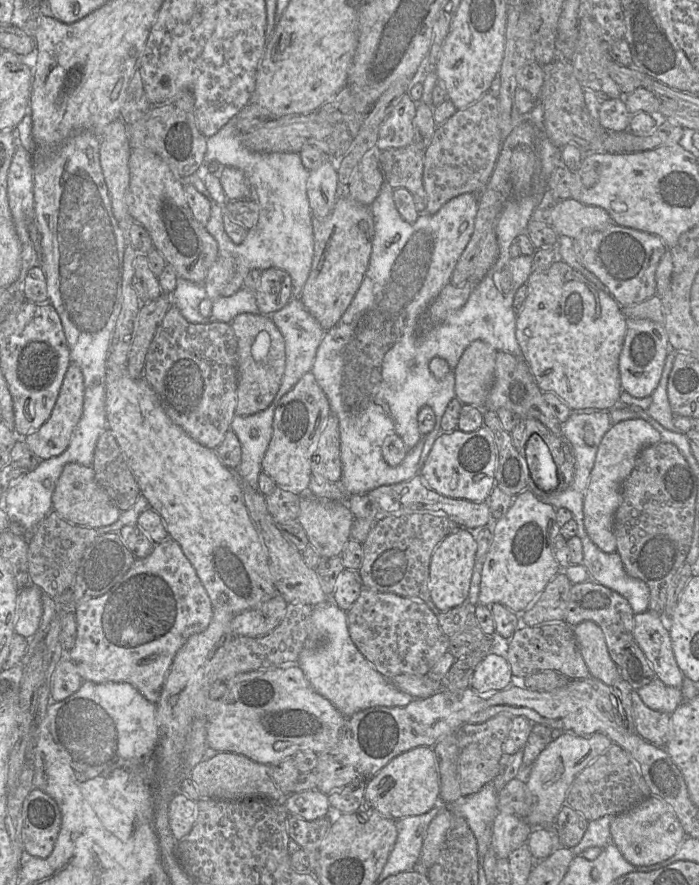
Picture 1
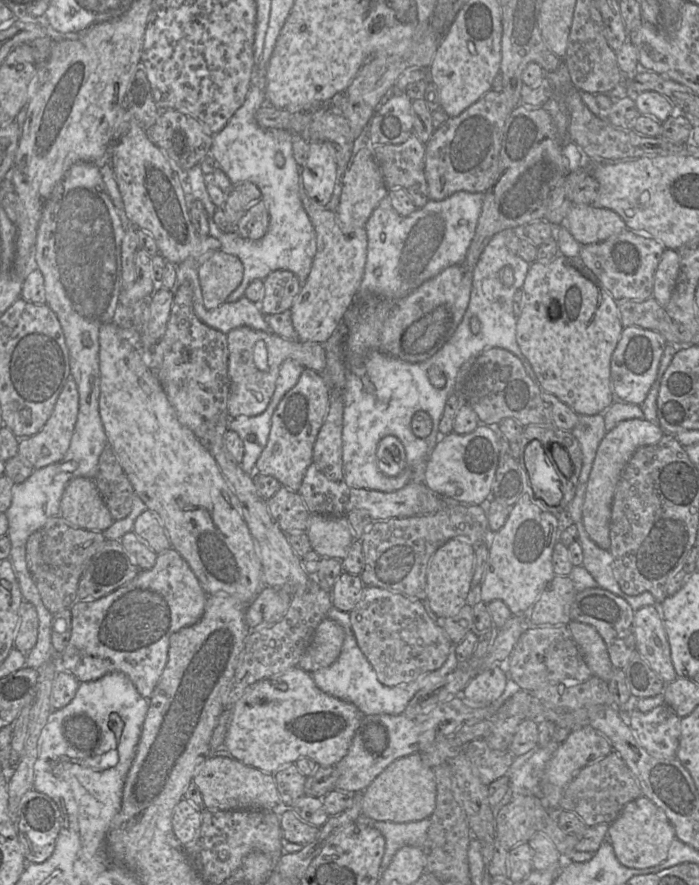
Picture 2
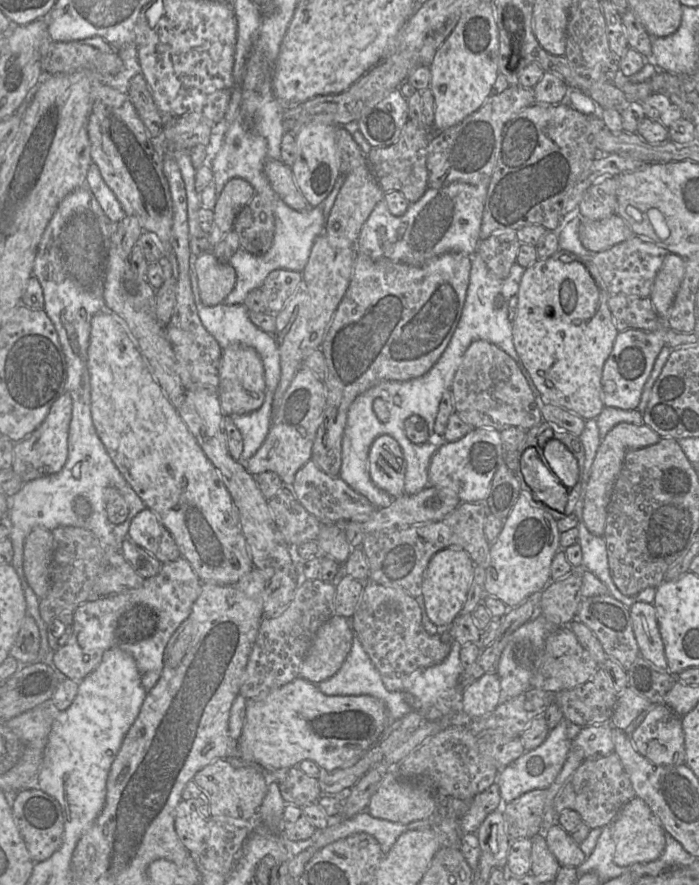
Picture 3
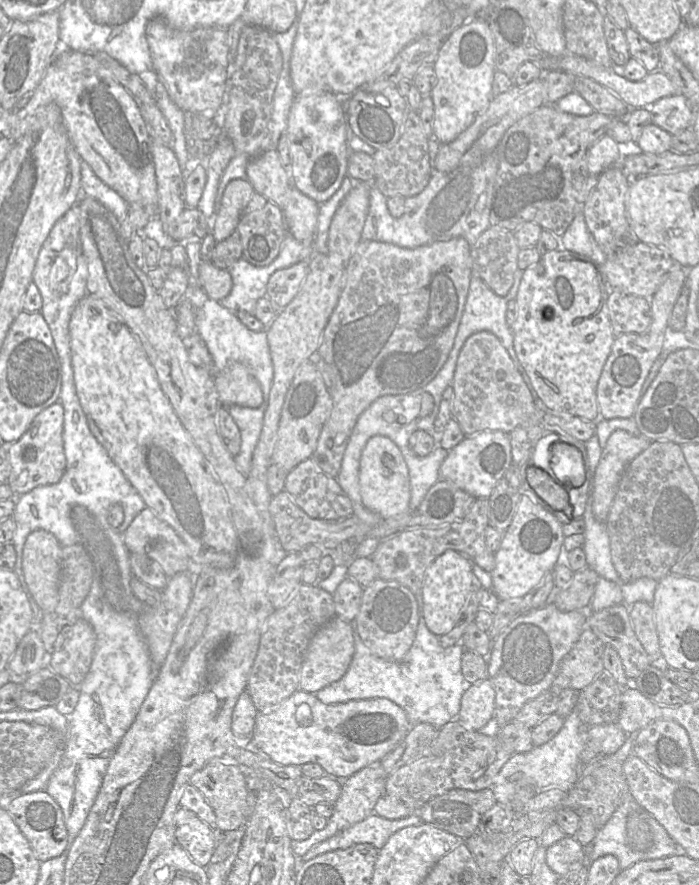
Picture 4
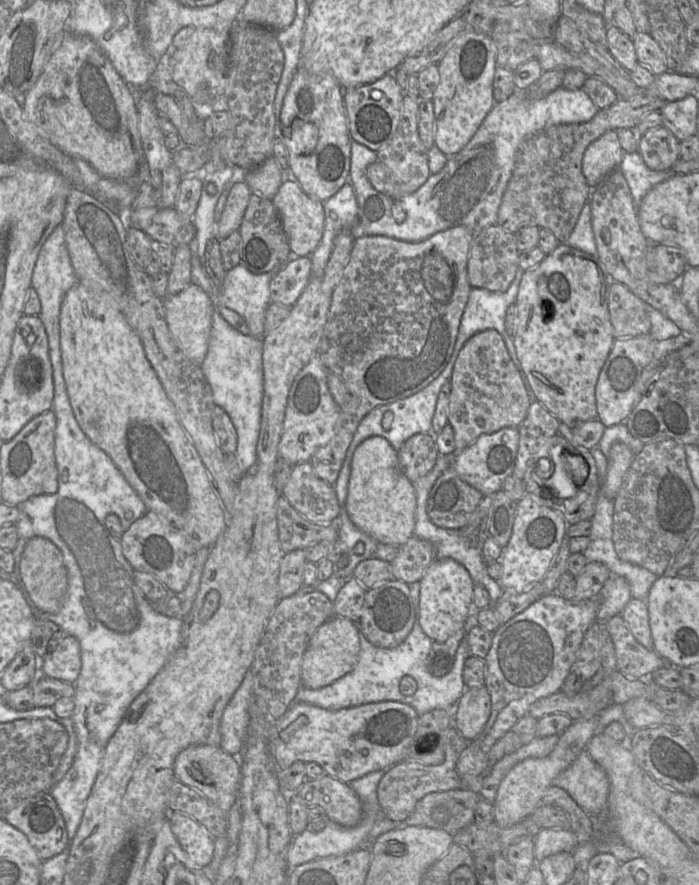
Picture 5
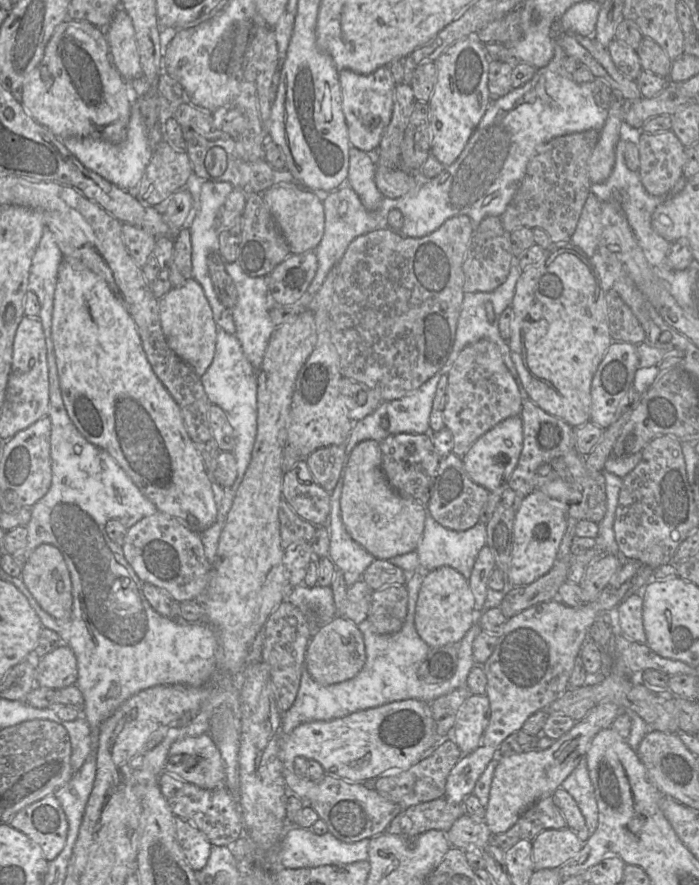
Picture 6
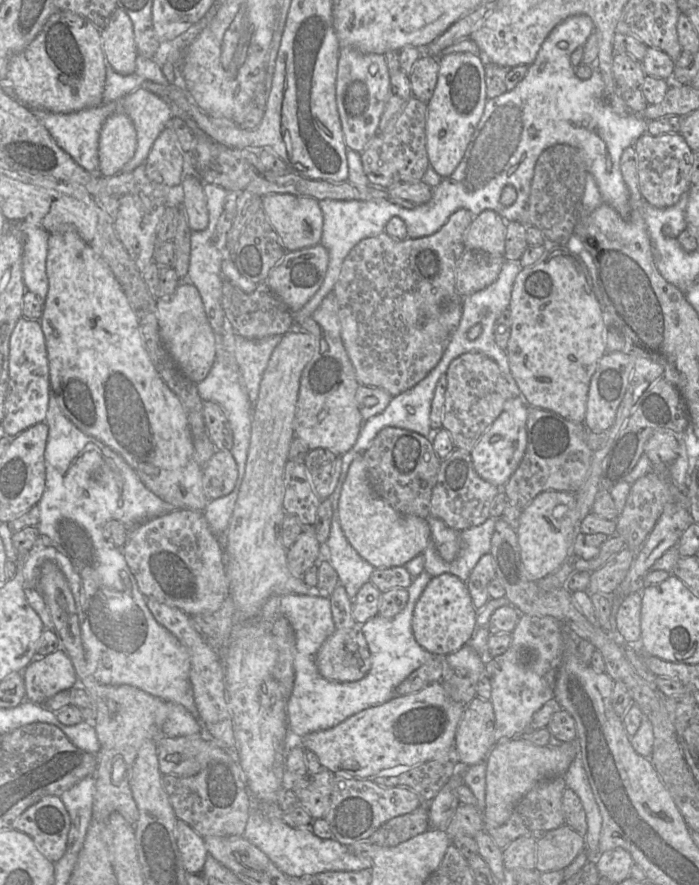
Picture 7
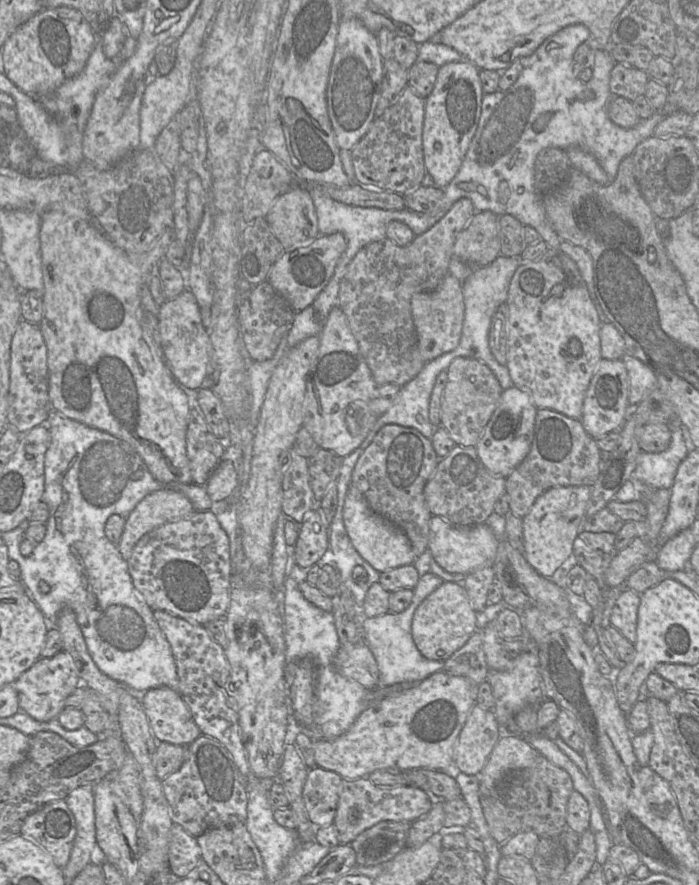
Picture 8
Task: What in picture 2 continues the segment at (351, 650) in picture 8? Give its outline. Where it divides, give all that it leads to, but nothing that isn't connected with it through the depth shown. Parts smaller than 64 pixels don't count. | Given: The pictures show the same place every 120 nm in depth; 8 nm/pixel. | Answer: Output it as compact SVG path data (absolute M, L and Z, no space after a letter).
M325 618L316 628L298 666L308 673L332 665L340 655L345 632L336 621Z

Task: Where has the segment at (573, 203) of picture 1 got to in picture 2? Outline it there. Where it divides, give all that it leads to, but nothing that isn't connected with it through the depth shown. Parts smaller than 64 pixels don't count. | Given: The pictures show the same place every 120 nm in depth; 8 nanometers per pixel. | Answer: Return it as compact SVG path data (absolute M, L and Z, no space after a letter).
M579 204L572 205L561 225L569 230L571 235L581 246L605 241L627 229L622 218L613 210L598 208L593 205Z

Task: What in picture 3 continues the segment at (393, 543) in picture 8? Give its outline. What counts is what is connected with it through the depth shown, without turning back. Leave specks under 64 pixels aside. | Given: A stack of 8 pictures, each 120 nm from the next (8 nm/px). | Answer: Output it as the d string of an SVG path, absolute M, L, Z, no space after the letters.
M390 435L378 436L368 454L372 482L393 498L404 493L406 462L399 443Z

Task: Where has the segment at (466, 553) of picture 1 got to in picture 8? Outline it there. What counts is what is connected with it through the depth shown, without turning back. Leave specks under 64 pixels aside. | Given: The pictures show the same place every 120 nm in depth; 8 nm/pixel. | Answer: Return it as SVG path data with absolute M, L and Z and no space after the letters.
M444 581L414 612L411 633L417 649L428 660L446 661L477 629L476 613L464 587L457 582Z

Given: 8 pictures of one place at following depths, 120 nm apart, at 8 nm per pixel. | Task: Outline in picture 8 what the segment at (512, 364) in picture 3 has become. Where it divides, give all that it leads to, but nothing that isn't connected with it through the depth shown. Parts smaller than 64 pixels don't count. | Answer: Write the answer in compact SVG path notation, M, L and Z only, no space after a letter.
M456 357L447 369L447 383L441 397L441 426L457 445L475 447L502 392L497 377L484 362L474 358Z

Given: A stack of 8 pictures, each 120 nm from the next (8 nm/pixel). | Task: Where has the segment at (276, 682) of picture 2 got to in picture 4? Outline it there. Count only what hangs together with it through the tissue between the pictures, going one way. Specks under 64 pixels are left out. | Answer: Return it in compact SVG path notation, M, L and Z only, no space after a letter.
M299 689L278 706L258 713L251 746L277 764L318 763L326 775L345 780L367 766L381 763L411 726L405 710L387 698L324 704L315 694Z

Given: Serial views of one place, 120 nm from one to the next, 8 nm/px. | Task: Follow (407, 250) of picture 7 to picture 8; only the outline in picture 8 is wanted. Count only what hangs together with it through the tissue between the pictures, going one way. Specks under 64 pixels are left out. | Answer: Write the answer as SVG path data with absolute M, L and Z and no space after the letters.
M461 198L433 227L406 246L398 246L387 237L372 242L358 251L346 269L340 282L338 306L345 314L349 327L359 345L373 379L377 385L396 384L403 386L422 370L425 362L418 349L418 340L411 313L413 295L435 290L449 273L453 258L453 246L457 235L466 227L476 210L471 200Z

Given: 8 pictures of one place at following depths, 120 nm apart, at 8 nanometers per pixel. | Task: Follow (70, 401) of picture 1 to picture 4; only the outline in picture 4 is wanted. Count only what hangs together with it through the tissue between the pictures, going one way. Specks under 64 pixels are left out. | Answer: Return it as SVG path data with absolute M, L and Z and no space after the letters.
M56 402L42 410L32 421L19 440L7 445L11 471L7 479L15 497L36 487L58 483L66 469L66 456L63 447L64 409Z

